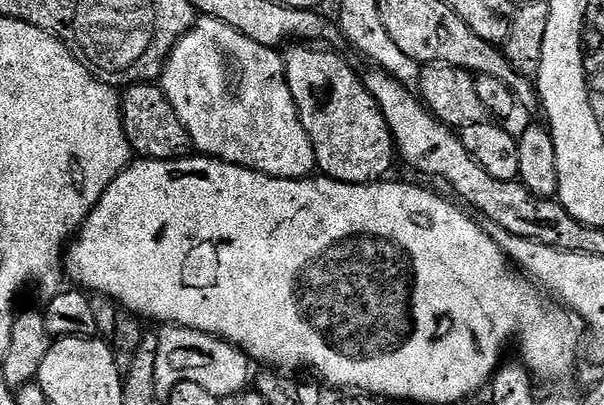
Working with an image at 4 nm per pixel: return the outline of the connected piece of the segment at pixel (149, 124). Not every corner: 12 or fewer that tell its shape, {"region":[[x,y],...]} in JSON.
{"region":[[132,84],[118,111],[137,159],[171,162],[188,134],[159,85]]}

